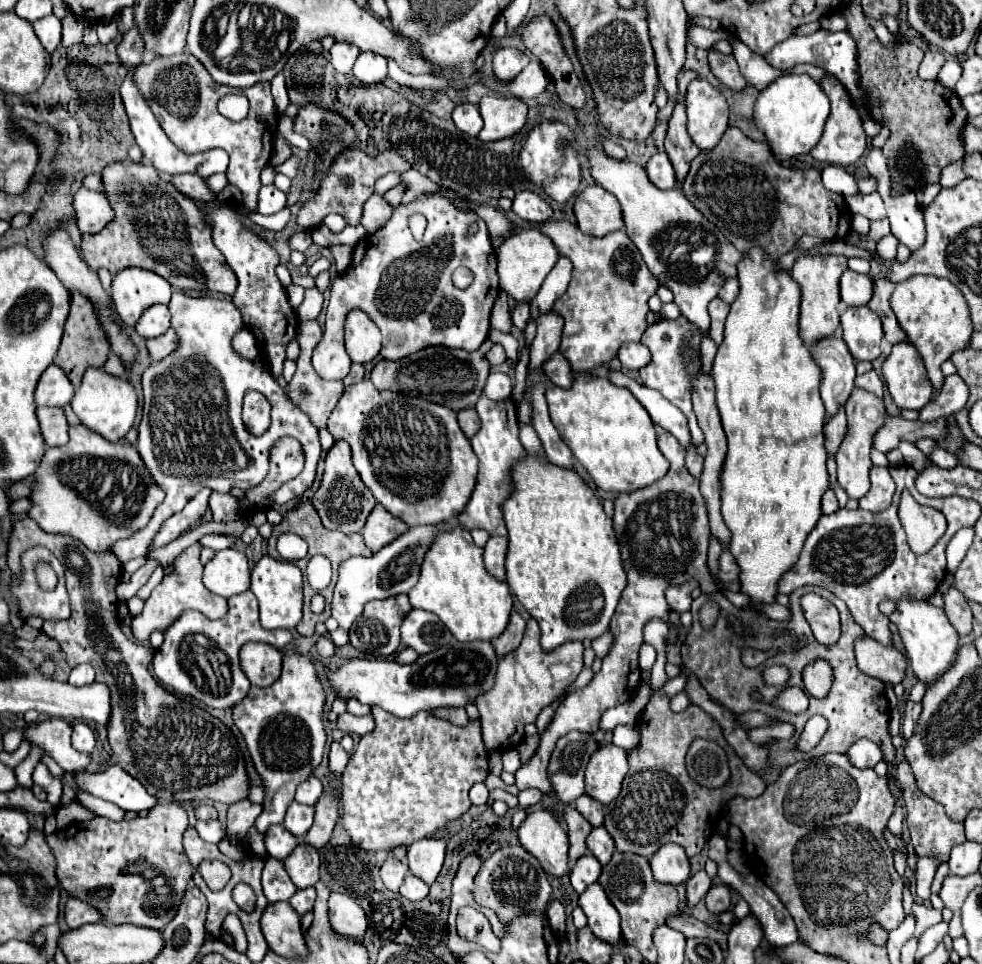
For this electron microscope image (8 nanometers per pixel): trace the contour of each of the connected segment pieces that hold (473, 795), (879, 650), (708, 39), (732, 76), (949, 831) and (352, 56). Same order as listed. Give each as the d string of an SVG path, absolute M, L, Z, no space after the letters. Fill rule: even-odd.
M476 783L472 789L470 789L470 799L474 805L486 805L488 803L488 787L484 783Z
M870 637L856 641L856 661L862 673L894 685L900 683L906 673L906 657L898 649L884 647Z
M690 27L690 31L688 31L688 39L700 49L710 49L716 41L726 39L726 37L728 37L728 33L724 29L710 31L710 29L704 29L704 27Z
M714 49L708 51L708 61L710 61L710 67L712 67L712 73L730 89L734 91L742 91L748 83L746 79L742 77L738 65L736 65L736 59L730 57L730 55L722 55Z
M902 761L898 763L896 767L896 781L902 789L902 799L906 803L906 823L908 823L908 829L910 829L910 837L912 837L912 847L916 851L918 857L932 857L932 859L938 859L940 863L946 863L948 861L948 855L950 855L950 849L954 845L960 845L966 841L966 835L964 835L964 825L962 823L956 823L952 821L946 813L944 813L944 807L940 803L936 803L934 799L926 797L924 793L920 793L920 789L916 787L916 779L914 779L914 773L908 765L908 761Z
M334 43L334 47L330 49L332 65L338 73L350 73L358 55L360 55L360 49L354 45L346 45L346 43Z

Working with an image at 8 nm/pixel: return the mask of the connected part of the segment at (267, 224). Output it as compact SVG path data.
M282 209L282 211L278 211L278 213L274 213L274 215L268 215L268 217L266 217L266 215L260 215L260 213L252 213L250 219L252 219L256 225L264 227L264 229L282 231L282 229L288 225L288 221L290 221L290 211L288 211L288 209Z

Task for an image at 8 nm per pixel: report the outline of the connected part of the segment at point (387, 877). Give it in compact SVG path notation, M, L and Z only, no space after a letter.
M388 857L382 867L380 867L380 877L384 881L384 885L390 889L390 891L398 891L398 887L404 883L404 877L408 873L408 865L398 861L396 857Z

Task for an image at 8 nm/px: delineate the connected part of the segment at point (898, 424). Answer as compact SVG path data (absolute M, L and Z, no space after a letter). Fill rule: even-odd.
M888 415L884 419L884 425L874 433L872 447L880 453L888 453L896 449L902 439L912 443L916 443L922 437L942 441L946 437L946 427L948 427L946 417L940 417L938 421L928 423L928 421L906 421L906 419Z

